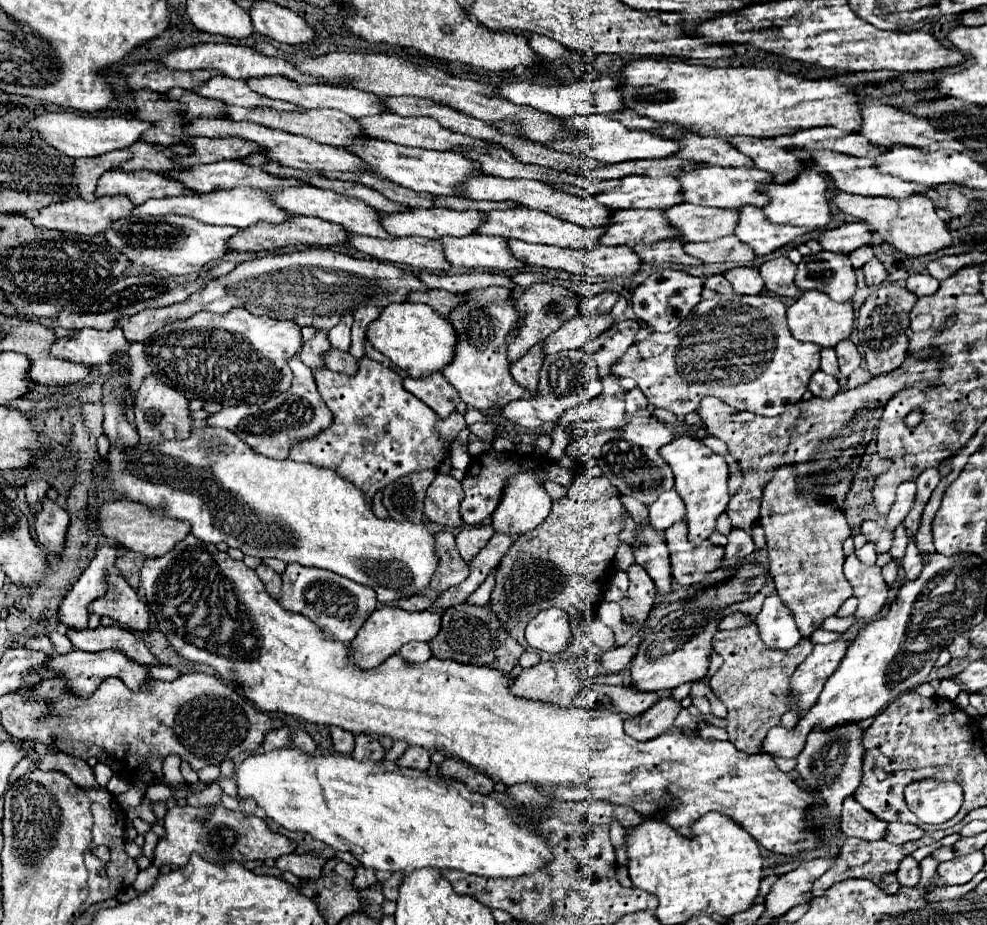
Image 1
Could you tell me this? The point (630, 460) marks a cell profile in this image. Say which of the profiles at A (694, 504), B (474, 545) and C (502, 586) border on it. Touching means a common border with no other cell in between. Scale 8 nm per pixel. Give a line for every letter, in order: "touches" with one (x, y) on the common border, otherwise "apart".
A: touches (666, 461)
B: apart
C: touches (611, 483)

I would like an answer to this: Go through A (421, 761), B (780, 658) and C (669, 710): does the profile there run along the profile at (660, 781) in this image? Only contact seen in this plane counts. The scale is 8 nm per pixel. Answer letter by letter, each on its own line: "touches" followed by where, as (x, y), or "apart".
A: touches (421, 747)
B: touches (741, 750)
C: touches (640, 739)

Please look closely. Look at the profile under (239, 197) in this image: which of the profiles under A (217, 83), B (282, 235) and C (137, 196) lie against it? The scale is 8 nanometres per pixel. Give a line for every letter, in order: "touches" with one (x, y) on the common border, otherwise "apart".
A: apart
B: touches (265, 221)
C: touches (162, 197)

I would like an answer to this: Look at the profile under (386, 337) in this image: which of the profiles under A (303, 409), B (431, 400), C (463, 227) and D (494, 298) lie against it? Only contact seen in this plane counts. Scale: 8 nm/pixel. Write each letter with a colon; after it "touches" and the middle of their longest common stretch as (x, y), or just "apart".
A: apart
B: touches (423, 374)
C: apart
D: touches (455, 342)

